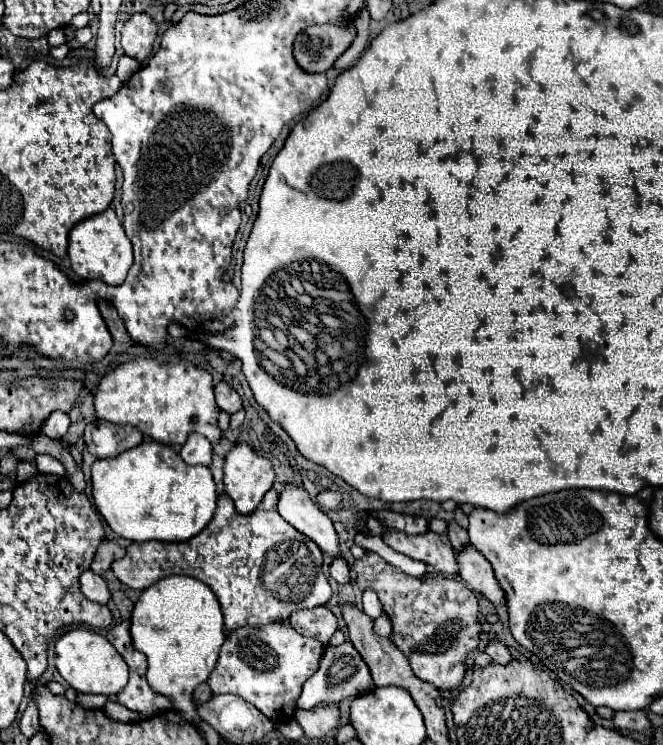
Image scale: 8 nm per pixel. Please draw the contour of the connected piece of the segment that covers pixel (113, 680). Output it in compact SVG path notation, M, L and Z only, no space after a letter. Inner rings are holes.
M72 629L56 641L56 669L68 685L80 693L114 697L128 683L128 665L122 655L108 643L106 637L88 629Z

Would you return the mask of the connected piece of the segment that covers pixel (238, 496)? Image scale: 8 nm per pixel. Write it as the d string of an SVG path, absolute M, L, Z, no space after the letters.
M236 443L224 457L224 487L234 499L236 511L252 513L264 493L274 483L274 469L268 459L258 455L250 445Z

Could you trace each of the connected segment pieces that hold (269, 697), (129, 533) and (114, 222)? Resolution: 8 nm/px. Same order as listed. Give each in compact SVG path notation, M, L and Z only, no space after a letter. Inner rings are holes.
M288 623L264 625L260 629L236 629L224 641L208 685L216 695L240 695L274 723L286 723L294 717L302 685L316 673L322 653L324 645L320 645L320 641L296 633Z
M144 441L112 459L96 459L92 497L108 527L130 541L188 541L210 523L216 509L216 485L210 469L186 465L172 447L156 441Z
M112 207L80 221L70 231L68 257L70 257L74 273L82 279L100 279L106 285L120 285L126 279L128 269L132 265L132 243L126 237L124 227Z

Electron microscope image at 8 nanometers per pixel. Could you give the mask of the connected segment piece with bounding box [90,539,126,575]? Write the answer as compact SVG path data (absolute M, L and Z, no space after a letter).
M102 541L102 545L98 547L98 551L96 551L96 557L94 557L94 561L92 561L92 565L90 565L90 569L96 573L96 575L102 575L104 571L108 571L110 569L110 565L112 565L112 561L116 561L116 559L120 559L120 557L124 557L124 549L122 547L118 547L116 543L112 543L112 541Z

